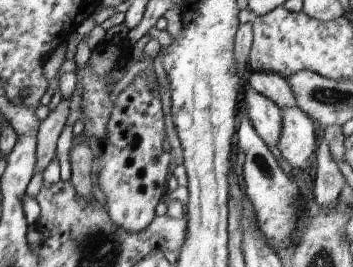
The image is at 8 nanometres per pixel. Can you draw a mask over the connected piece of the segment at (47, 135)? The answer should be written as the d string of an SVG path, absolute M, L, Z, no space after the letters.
M62 100L41 123L37 134L36 168L34 168L34 172L44 172L48 168L48 164L55 158L57 141L65 127L66 118L68 118L68 107L68 100Z

